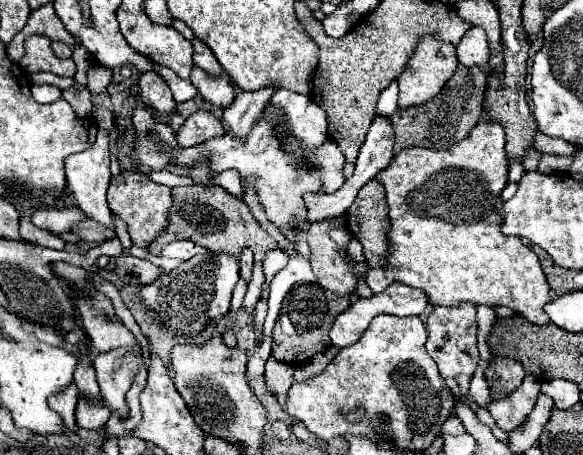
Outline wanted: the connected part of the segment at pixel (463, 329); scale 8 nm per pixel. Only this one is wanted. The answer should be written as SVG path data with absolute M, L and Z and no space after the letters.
M461 303L455 307L433 307L427 315L427 333L429 339L425 343L427 353L439 365L439 373L445 379L447 387L459 401L467 399L469 381L479 365L479 351L477 351L477 319L475 319L475 305Z

